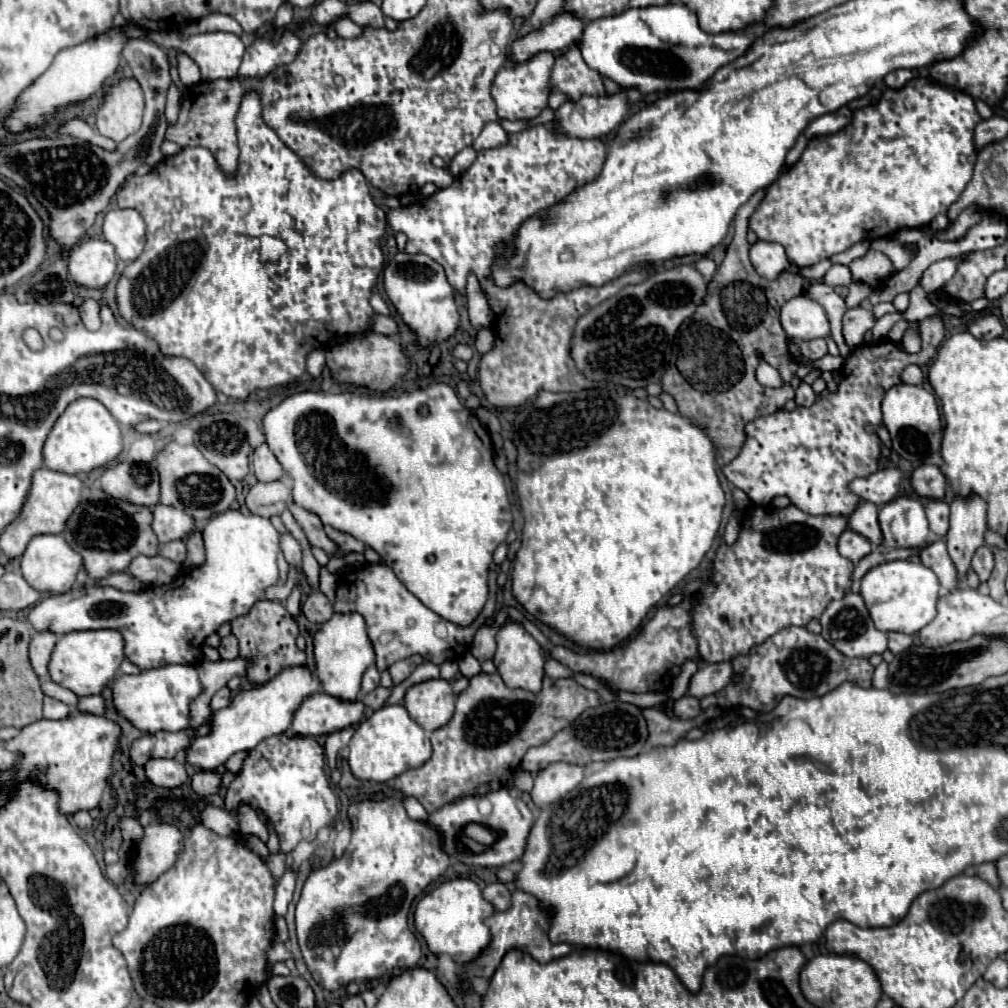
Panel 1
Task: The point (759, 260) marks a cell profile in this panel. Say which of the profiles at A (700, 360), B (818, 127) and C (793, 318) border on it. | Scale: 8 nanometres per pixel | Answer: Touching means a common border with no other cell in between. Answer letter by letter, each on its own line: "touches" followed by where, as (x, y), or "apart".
A: touches (756, 269)
B: apart
C: apart

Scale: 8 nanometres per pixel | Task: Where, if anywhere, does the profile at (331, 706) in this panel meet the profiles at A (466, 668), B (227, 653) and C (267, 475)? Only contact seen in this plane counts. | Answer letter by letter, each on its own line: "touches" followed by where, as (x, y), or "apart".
A: apart
B: apart
C: apart

